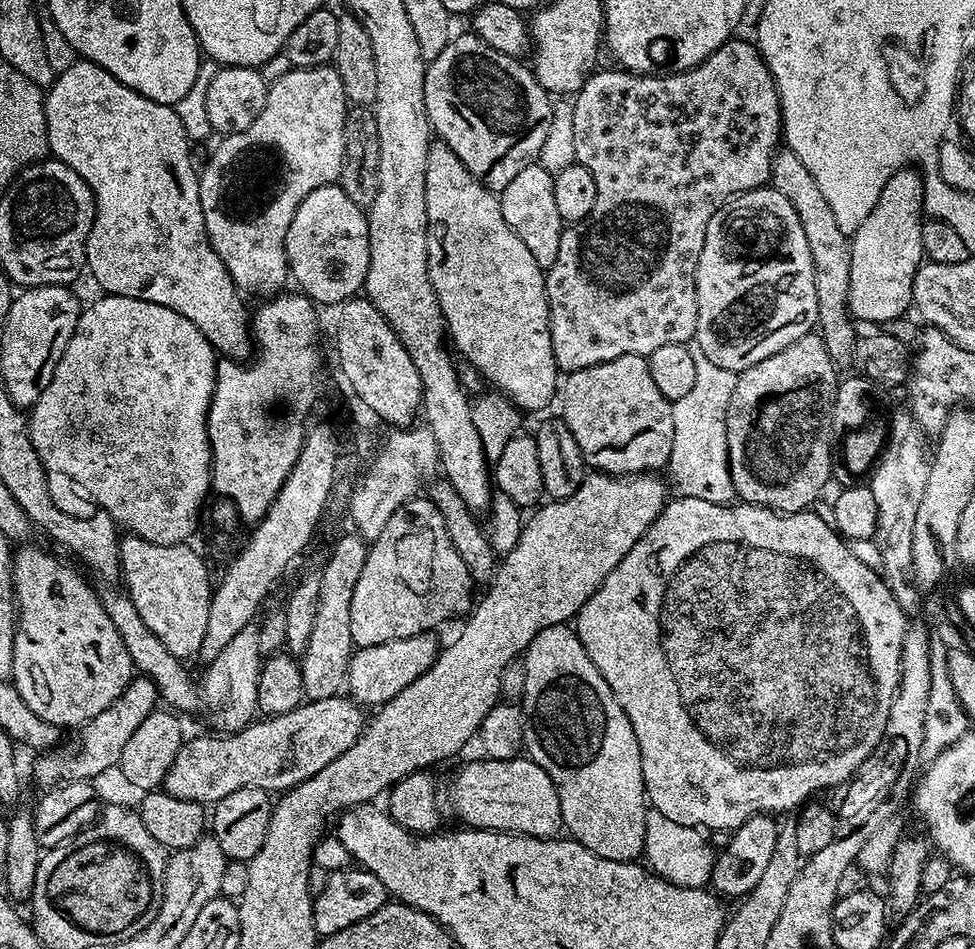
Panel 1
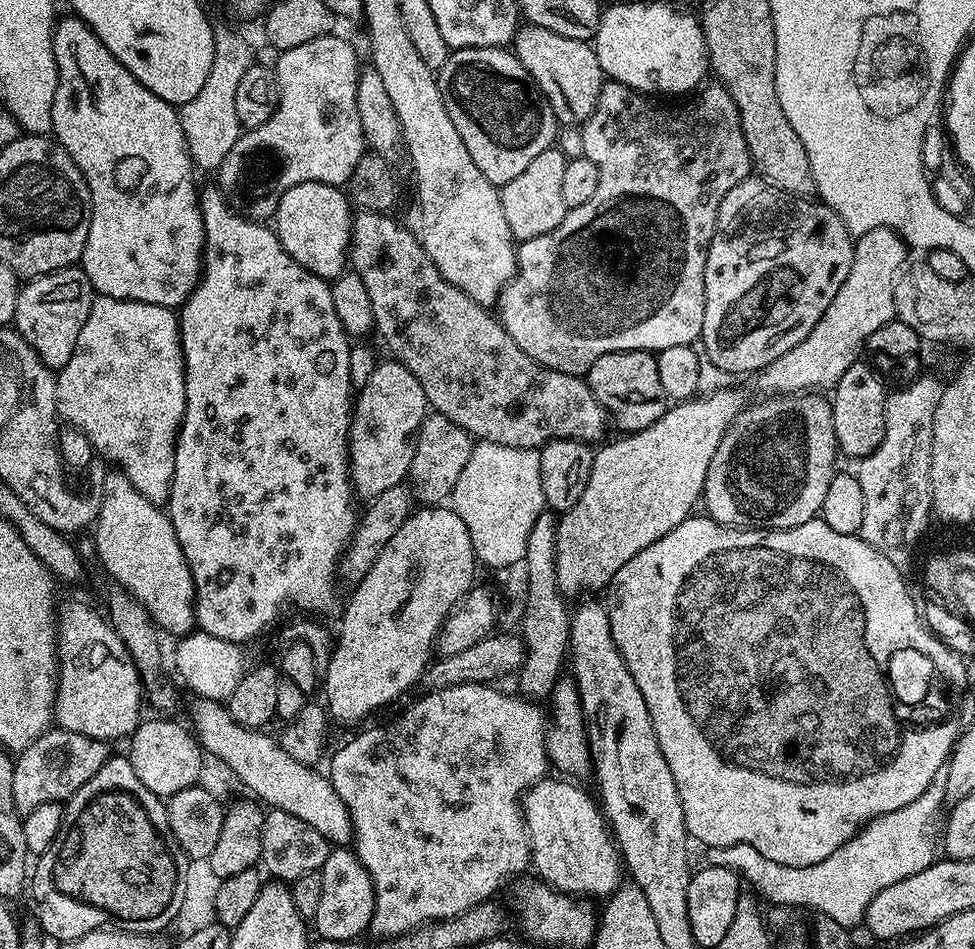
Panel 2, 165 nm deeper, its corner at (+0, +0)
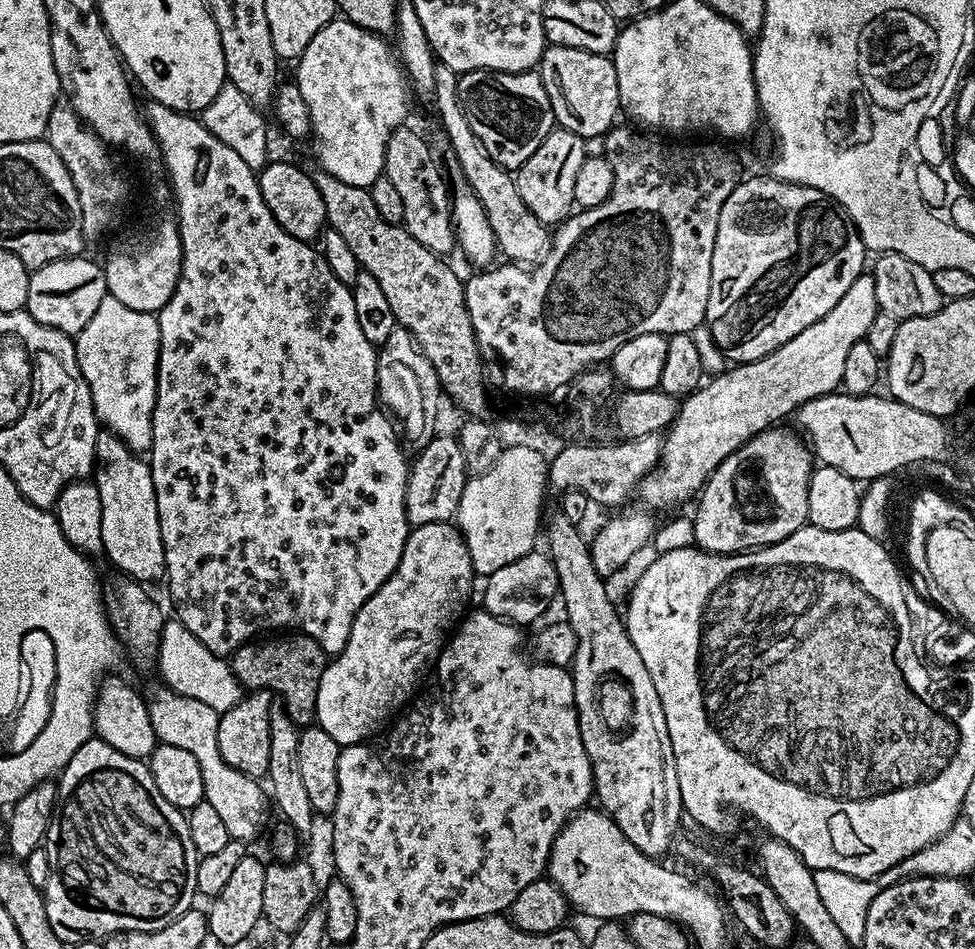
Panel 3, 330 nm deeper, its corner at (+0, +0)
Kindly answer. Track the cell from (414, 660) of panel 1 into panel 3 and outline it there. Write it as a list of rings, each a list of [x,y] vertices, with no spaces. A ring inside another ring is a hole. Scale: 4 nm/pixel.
[[[533,550],[518,558],[518,562],[510,562],[510,566],[494,570],[494,574],[487,576],[483,583],[483,611],[517,626],[535,625],[535,620],[547,610],[552,599],[557,599],[560,590],[558,570],[554,568],[552,557],[544,550]]]

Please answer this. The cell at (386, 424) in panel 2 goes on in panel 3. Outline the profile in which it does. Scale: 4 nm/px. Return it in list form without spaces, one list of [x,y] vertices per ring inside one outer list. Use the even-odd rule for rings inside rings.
[[[397,326],[390,333],[390,338],[379,345],[376,354],[376,395],[379,403],[391,413],[395,423],[402,429],[403,443],[409,449],[425,448],[437,436],[436,415],[440,412],[442,401],[438,374],[434,374],[430,358],[422,354],[416,339],[402,327]]]

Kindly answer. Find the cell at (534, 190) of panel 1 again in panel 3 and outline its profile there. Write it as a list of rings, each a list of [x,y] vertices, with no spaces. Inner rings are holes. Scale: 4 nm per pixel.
[[[557,126],[542,142],[542,146],[538,146],[538,150],[526,158],[522,167],[515,169],[516,185],[518,194],[522,194],[522,202],[526,202],[530,212],[546,225],[559,226],[574,211],[574,181],[585,158],[585,143],[584,137]]]

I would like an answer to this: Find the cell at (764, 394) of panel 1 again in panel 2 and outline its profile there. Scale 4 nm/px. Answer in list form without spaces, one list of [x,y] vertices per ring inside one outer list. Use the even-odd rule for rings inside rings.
[[[819,391],[790,392],[787,394],[772,394],[767,398],[760,398],[757,404],[749,403],[739,414],[736,420],[726,430],[722,442],[718,442],[718,450],[714,450],[714,458],[710,458],[710,470],[706,470],[706,482],[704,483],[704,494],[702,497],[702,508],[712,519],[724,524],[728,528],[793,528],[802,526],[802,522],[810,522],[820,516],[822,502],[826,502],[826,490],[830,490],[832,477],[838,471],[836,456],[836,435],[834,434],[834,418],[832,417],[832,406],[827,395]]]

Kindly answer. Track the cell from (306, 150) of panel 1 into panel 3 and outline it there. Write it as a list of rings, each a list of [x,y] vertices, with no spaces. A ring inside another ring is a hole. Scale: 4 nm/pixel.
[[[343,18],[331,20],[314,38],[310,46],[302,50],[299,60],[295,61],[296,76],[294,83],[306,98],[306,110],[312,115],[312,152],[323,171],[350,186],[371,189],[373,182],[384,175],[386,142],[395,128],[401,127],[408,116],[409,81],[394,51],[379,32],[371,32],[354,22]]]

